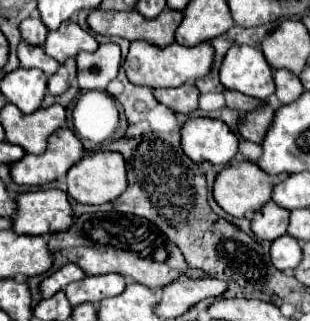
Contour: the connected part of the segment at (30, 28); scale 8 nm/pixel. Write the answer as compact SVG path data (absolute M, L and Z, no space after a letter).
M26 18L20 22L20 36L28 44L42 46L46 34L48 34L48 28L44 28L44 22L40 18Z

